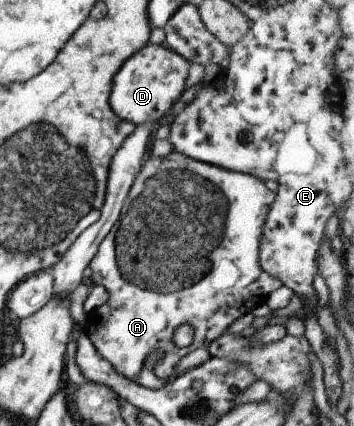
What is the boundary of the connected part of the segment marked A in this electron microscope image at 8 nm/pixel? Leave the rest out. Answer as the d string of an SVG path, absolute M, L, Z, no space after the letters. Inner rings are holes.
M178 151L169 152L166 157L147 157L147 161L143 163L142 169L131 185L131 190L127 193L124 207L121 209L117 222L111 227L107 237L103 239L97 254L88 266L93 272L91 279L93 279L94 285L102 285L109 292L109 300L101 307L97 307L87 318L87 329L85 330L99 356L107 359L121 377L133 381L133 379L137 379L137 375L143 370L147 356L154 352L154 349L160 348L164 350L164 356L153 367L152 371L159 379L168 381L172 379L175 367L179 365L179 361L185 355L189 355L195 349L208 348L209 344L227 332L227 329L234 321L252 312L258 305L267 303L271 293L283 286L283 283L277 277L272 277L269 273L265 273L261 269L261 265L259 265L259 241L261 241L262 228L272 202L274 202L273 191L265 189L263 182L251 177L249 174L234 173L233 170L219 169L218 166L194 161L193 158L183 156ZM185 323L191 325L195 337L193 337L191 346L183 349L173 343L173 333L177 331L177 327L181 327Z

